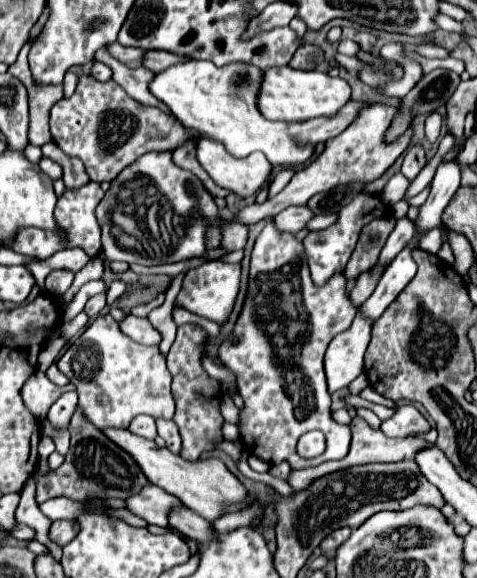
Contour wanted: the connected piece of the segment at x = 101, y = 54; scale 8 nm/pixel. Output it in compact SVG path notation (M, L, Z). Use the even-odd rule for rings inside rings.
M99 49L99 51L95 53L95 61L109 65L109 69L113 69L113 77L111 77L111 79L113 79L117 85L121 85L121 87L125 89L125 93L129 93L135 101L139 101L139 103L143 103L143 105L161 107L165 113L169 113L169 109L167 109L163 103L155 101L155 97L149 93L149 81L153 79L153 73L151 73L149 69L145 69L145 67L129 69L127 65L119 63L117 59L113 59L113 57L107 53L107 49Z

